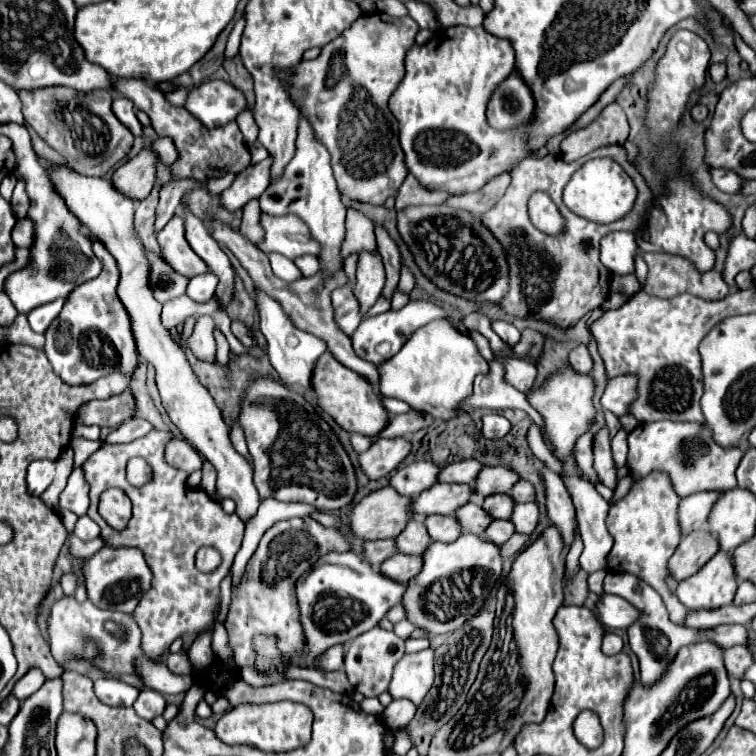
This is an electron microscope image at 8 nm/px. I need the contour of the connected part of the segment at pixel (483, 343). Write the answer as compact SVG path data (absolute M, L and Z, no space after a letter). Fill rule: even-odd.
M472 333L472 339L476 341L476 345L478 345L478 349L480 349L480 354L483 357L486 357L487 361L492 361L492 359L494 359L494 354L490 348L488 340L484 339L482 335L478 335L478 333L476 333L476 335Z

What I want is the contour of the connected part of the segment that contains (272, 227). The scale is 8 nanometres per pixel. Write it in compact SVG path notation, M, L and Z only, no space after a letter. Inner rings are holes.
M262 213L262 227L266 231L266 237L258 247L264 253L276 251L288 259L320 253L320 247L310 237L306 223L296 215L272 217L272 215Z

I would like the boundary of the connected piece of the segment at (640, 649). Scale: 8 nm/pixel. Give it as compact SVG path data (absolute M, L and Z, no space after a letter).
M608 573L606 579L604 579L604 593L618 595L640 611L640 617L636 619L636 623L632 623L632 627L628 627L628 643L630 643L630 649L634 651L634 655L638 657L640 679L646 685L654 683L664 673L664 669L670 665L670 661L674 659L676 651L682 645L708 641L708 639L720 639L720 637L748 637L748 633L750 633L746 625L720 625L720 627L706 629L706 631L696 631L696 629L690 629L690 627L674 625L668 619L668 611L662 603L662 599L660 599L660 595L652 587L648 587L648 583L644 583L642 579L636 579L636 575Z

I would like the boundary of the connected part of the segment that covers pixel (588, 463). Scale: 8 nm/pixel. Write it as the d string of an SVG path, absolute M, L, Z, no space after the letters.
M592 431L580 435L580 439L576 441L576 447L572 449L572 457L576 457L578 467L580 467L592 481L596 481L598 477L596 477L596 473L594 473L594 469L592 469L592 437L594 437Z

